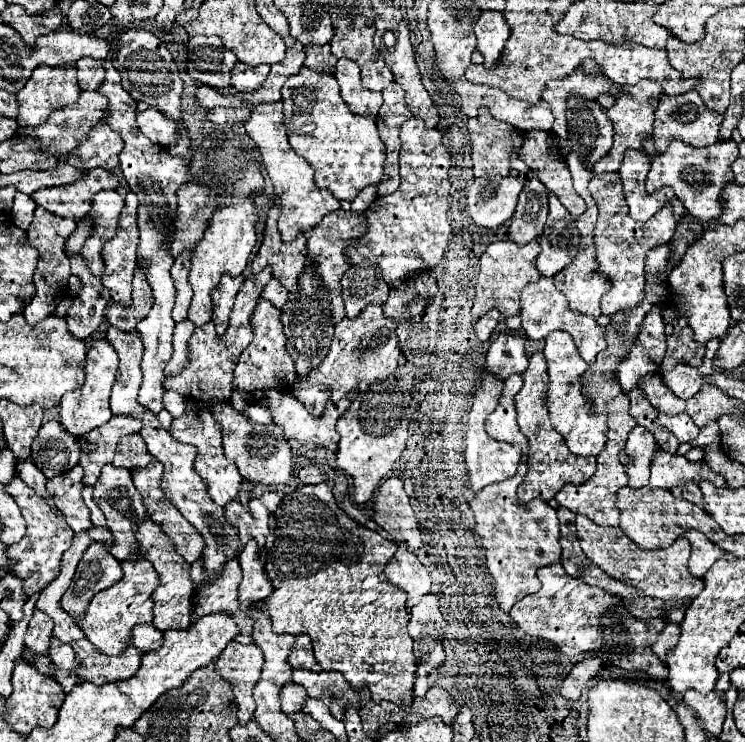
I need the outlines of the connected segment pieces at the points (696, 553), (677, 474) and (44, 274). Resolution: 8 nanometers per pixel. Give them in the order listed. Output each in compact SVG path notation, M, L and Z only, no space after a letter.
M687 531L685 537L691 541L691 559L689 559L689 571L695 577L703 577L707 569L711 569L711 563L721 559L723 549L713 545L709 539L703 539L699 531Z
M657 449L651 461L651 481L649 487L661 487L661 489L671 489L675 485L683 483L701 483L701 481L711 481L715 487L727 487L725 479L711 471L705 461L691 463L681 455L671 455L667 451Z
M43 207L35 209L33 223L27 229L27 241L31 243L31 247L37 249L37 253L41 253L41 257L39 257L39 263L37 263L37 269L33 275L37 293L31 299L31 303L23 309L23 317L29 325L37 325L41 319L51 315L55 311L57 303L65 297L65 287L67 287L67 279L69 279L71 271L69 271L69 259L63 251L63 243L65 243L65 235L71 235L71 231L75 231L75 221L65 219L65 217L57 217Z

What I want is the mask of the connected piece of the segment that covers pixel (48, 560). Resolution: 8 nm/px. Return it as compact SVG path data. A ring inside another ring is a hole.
M15 475L7 483L5 491L15 499L15 503L19 505L21 515L27 523L27 535L17 545L11 545L7 549L9 573L23 579L23 591L27 597L31 597L31 595L39 593L41 589L45 589L59 575L59 561L61 561L61 555L71 547L73 531L65 523L63 513L51 511L51 507L47 507L47 503L43 503L43 499L39 499L39 495L35 495L35 491L29 491L29 487L19 479L19 475Z

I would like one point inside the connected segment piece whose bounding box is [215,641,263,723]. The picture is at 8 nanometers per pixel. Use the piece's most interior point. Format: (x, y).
(241, 665)

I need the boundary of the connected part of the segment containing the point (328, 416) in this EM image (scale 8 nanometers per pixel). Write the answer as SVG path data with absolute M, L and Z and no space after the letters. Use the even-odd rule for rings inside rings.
M241 391L241 395L249 401L249 403L257 403L257 405L263 405L263 407L269 407L271 415L273 415L273 423L283 427L285 435L291 435L291 439L295 441L301 441L301 443L313 443L313 445L327 445L327 441L337 441L339 443L339 433L335 429L335 423L339 419L339 413L335 409L335 405L329 401L325 405L325 411L321 417L313 417L309 415L309 411L303 407L301 401L297 401L295 397L291 397L287 391L257 391L255 393L245 393Z

